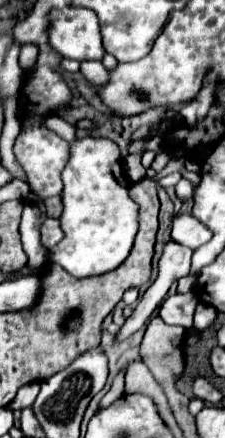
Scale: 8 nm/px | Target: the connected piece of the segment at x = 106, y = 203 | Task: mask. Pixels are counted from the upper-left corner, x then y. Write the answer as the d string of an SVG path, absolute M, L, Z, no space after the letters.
M83 137L71 143L71 159L63 169L63 205L65 211L61 215L61 227L65 231L65 239L49 251L49 261L61 265L67 273L77 279L103 275L111 269L117 269L131 253L131 245L135 241L135 233L139 231L139 205L129 197L129 179L123 173L123 161L119 147L103 137Z

